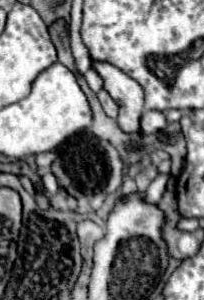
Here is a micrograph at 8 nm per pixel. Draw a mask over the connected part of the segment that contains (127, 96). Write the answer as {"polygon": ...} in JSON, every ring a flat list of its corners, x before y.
{"polygon":[[92,61,92,69,102,77,104,89,118,103,118,125,126,133,140,131,140,115,144,111,144,93,142,87,128,77,124,71,116,69,108,61]]}

